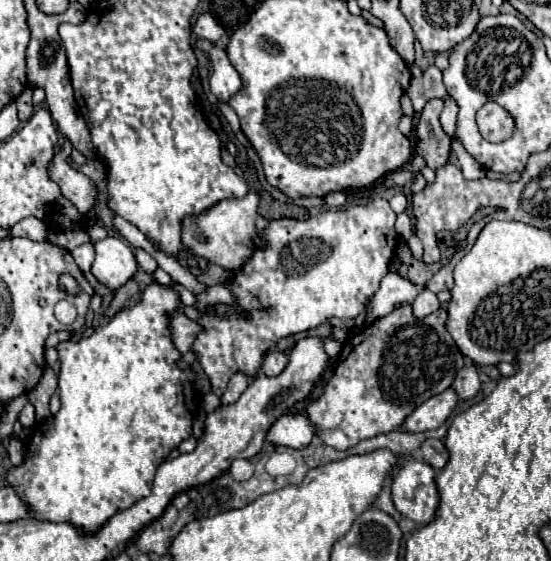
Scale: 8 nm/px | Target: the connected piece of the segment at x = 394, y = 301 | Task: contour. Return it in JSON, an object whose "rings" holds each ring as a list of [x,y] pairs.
{"rings":[[[387,274],[381,280],[379,290],[373,292],[373,298],[369,298],[365,322],[371,324],[373,320],[391,314],[395,308],[403,304],[411,304],[421,290],[423,290],[421,286],[411,284],[407,278],[401,278],[399,274]]]}

